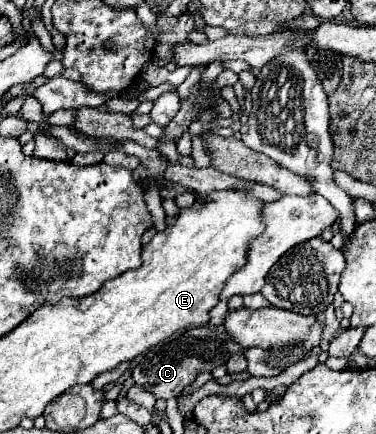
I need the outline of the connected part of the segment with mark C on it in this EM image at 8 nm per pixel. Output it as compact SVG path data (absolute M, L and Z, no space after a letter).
M198 326L188 328L182 334L150 348L146 354L138 358L138 364L132 368L132 378L136 384L142 384L148 392L152 392L156 398L168 400L182 394L186 386L190 386L200 372L210 372L216 366L228 362L228 358L234 352L242 352L242 346L234 344L230 336L220 326Z

